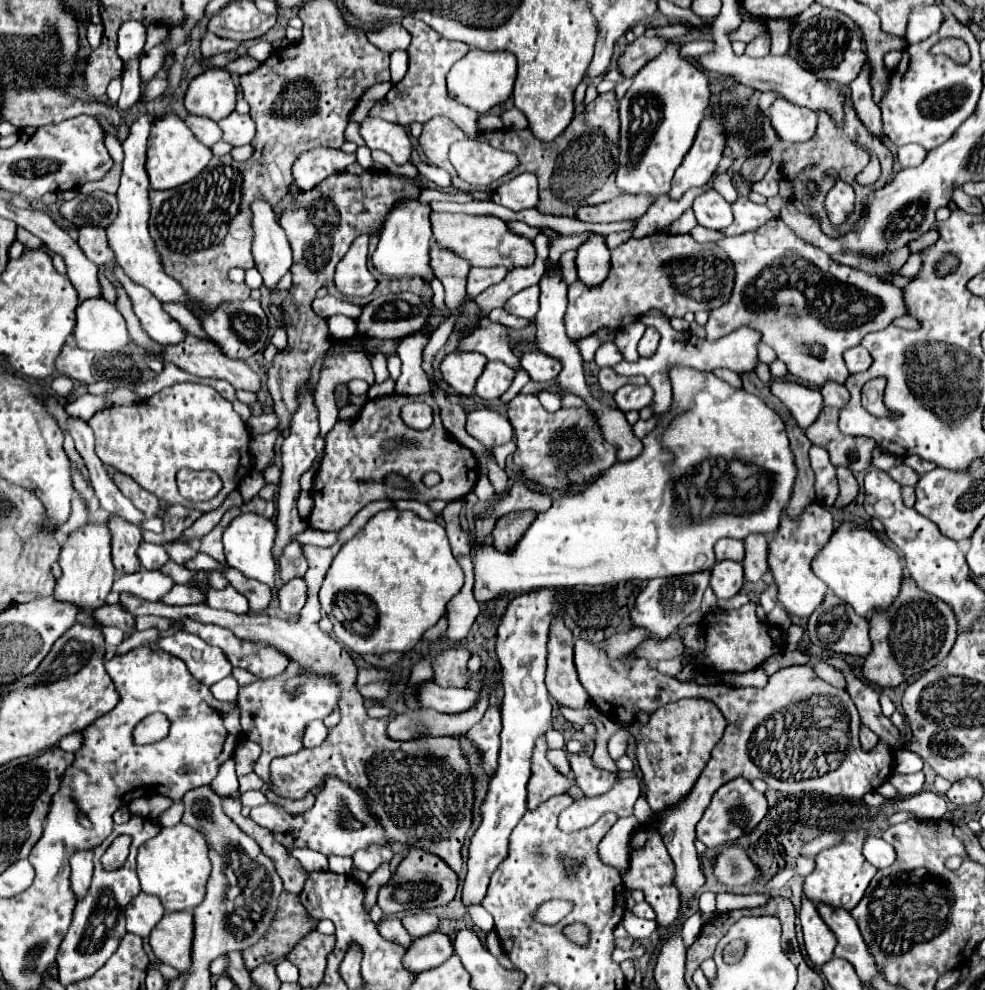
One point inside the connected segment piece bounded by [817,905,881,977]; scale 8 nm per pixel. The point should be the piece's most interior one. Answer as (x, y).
(850, 944)

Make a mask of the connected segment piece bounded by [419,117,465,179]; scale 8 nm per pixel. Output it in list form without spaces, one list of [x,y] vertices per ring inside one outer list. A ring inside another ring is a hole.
[[[433,117],[423,125],[423,133],[419,137],[421,149],[425,149],[425,157],[429,159],[431,165],[441,167],[451,173],[451,179],[455,179],[457,171],[447,159],[447,151],[453,141],[463,139],[465,133],[447,117]]]

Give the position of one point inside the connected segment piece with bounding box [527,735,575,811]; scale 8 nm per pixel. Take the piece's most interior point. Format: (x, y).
(546, 781)

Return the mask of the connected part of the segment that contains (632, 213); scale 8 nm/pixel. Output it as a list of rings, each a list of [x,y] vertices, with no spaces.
[[[621,195],[613,201],[583,207],[577,211],[577,217],[581,221],[589,223],[609,223],[609,221],[623,221],[623,219],[639,219],[645,215],[645,211],[655,203],[655,197],[651,195]]]

